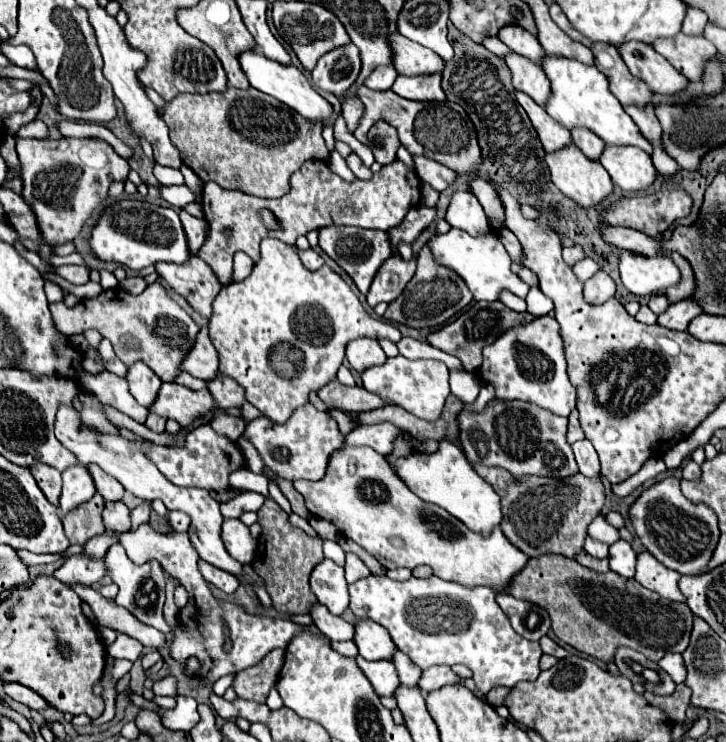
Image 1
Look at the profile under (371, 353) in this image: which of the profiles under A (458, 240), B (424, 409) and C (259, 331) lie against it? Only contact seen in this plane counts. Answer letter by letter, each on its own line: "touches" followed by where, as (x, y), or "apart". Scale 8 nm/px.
A: apart
B: touches (375, 365)
C: touches (357, 337)

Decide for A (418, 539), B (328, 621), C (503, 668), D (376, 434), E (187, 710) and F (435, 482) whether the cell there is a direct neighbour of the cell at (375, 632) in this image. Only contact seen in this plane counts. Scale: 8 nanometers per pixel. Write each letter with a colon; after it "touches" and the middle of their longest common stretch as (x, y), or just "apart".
A: apart
B: touches (353, 631)
C: touches (382, 627)
D: apart
E: apart
F: apart

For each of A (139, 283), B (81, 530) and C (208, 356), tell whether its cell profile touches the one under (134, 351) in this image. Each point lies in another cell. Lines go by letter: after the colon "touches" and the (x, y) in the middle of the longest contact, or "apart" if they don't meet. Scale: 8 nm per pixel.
A: touches (132, 293)
B: apart
C: touches (189, 349)

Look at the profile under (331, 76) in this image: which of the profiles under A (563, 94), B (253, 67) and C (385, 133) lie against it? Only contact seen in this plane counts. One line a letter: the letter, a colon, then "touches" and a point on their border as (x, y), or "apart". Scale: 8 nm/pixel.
A: apart
B: touches (315, 86)
C: apart

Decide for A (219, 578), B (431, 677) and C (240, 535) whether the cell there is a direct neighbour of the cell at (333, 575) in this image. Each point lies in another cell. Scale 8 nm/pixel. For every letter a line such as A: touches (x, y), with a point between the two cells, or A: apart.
A: apart
B: apart
C: apart

